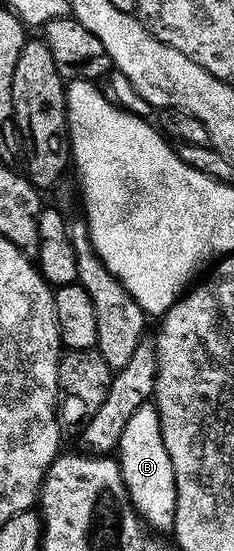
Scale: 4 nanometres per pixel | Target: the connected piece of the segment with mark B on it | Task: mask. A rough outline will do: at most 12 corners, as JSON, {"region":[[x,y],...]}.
{"region":[[155,405],[130,416],[118,447],[128,500],[171,531],[174,464]]}

